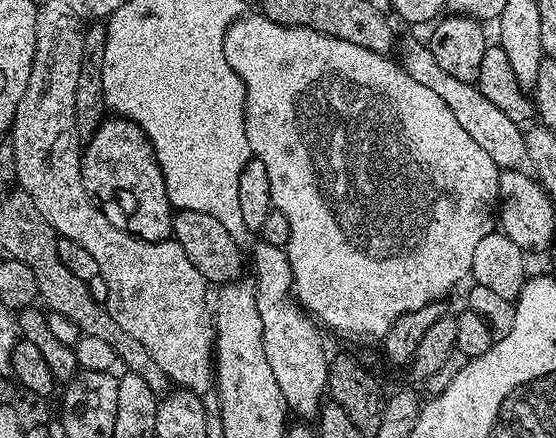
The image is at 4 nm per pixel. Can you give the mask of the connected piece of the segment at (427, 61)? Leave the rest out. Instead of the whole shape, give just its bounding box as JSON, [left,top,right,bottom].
[397,39,535,176]

